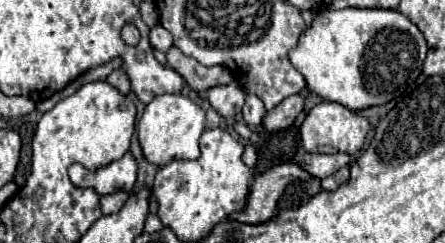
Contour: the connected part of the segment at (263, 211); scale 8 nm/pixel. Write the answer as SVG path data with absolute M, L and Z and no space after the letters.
M286 161L282 165L276 165L254 179L246 207L234 215L230 215L236 221L242 223L264 223L274 217L276 213L276 201L288 187L288 183L294 181L296 175L310 175L306 169L302 169L296 161Z

